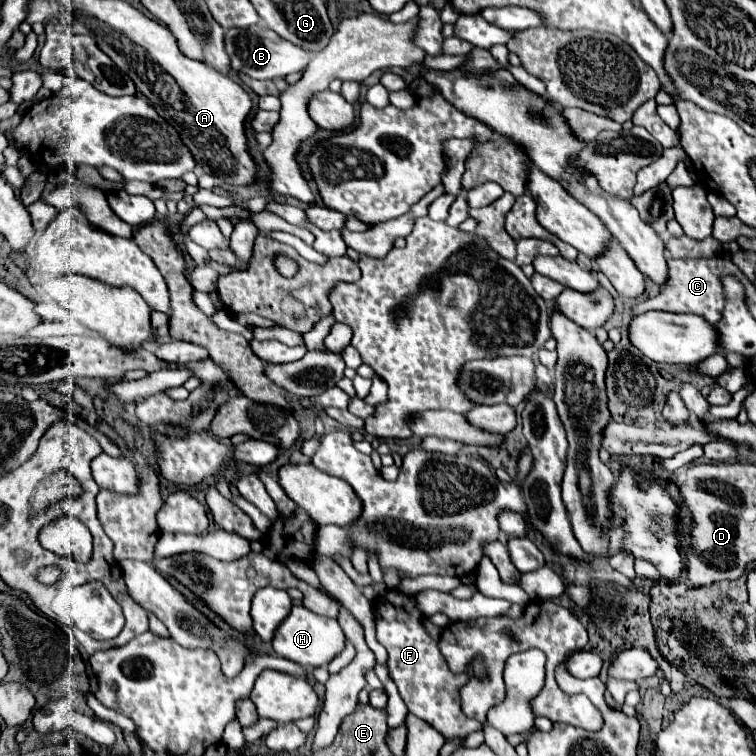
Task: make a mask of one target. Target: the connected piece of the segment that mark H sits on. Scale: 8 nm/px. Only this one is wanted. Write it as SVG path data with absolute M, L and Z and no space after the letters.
M295 605L291 609L291 615L283 619L281 627L277 627L275 635L273 635L273 651L279 657L285 657L289 661L299 663L301 667L321 667L327 665L333 657L337 657L337 653L345 647L345 635L341 633L341 627L337 623L337 619L329 619L329 617L321 617L313 611L309 611L303 605Z

